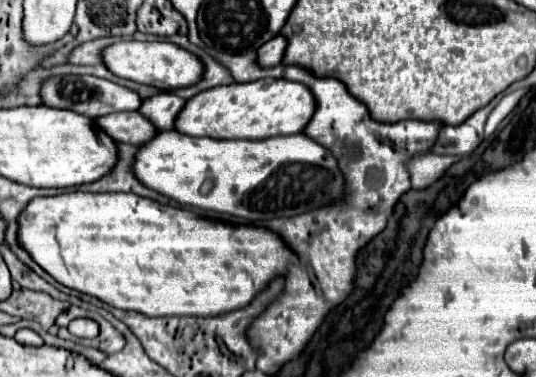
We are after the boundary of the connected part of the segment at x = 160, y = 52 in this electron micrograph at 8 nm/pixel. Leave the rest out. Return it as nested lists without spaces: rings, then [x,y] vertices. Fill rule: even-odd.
[[[119,41],[103,51],[103,61],[117,77],[153,85],[159,91],[177,91],[183,87],[191,87],[199,83],[205,75],[205,65],[197,55],[167,41]]]

